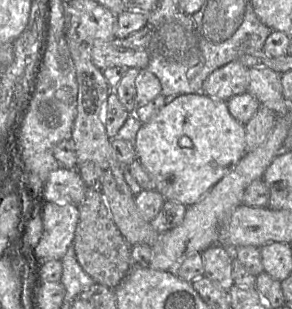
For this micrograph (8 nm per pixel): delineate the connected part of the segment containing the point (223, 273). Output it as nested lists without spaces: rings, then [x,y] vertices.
[[[215,244],[204,250],[202,253],[204,264],[204,275],[224,290],[235,285],[232,278],[232,266],[234,260],[233,250]]]

